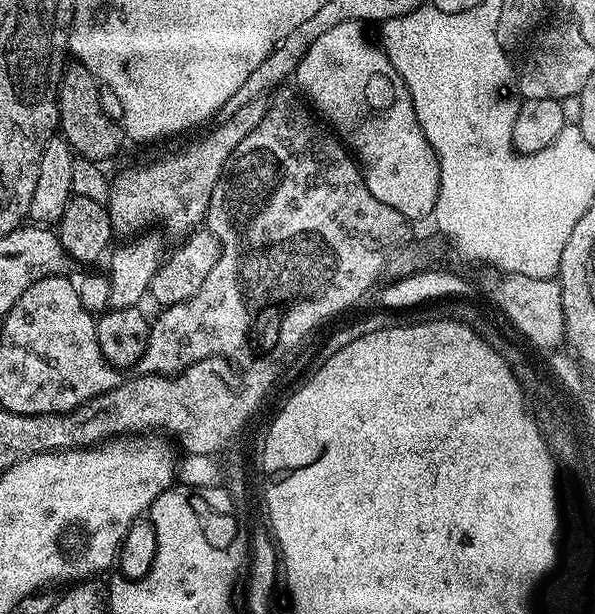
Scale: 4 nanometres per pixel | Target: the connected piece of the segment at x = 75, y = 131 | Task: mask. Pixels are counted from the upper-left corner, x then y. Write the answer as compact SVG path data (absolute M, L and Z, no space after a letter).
M73 63L66 68L61 77L61 90L57 93L59 103L59 126L60 136L65 138L66 143L73 148L74 154L86 157L89 161L106 163L121 149L123 142L123 129L116 120L113 121L105 114L105 105L101 102L102 86L97 77L87 71L78 63Z

